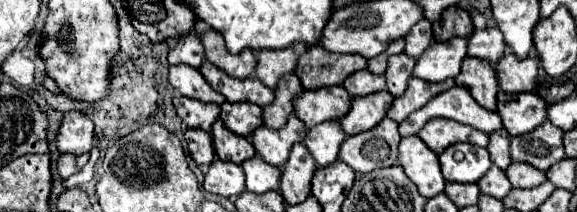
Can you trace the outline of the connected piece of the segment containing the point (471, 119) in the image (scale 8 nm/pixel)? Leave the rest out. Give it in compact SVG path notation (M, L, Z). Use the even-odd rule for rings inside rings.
M453 86L451 90L435 96L429 104L413 112L407 120L399 124L401 136L419 134L419 130L431 120L431 118L451 118L457 122L463 122L467 126L473 126L485 134L491 134L499 128L503 128L503 120L497 112L485 110L479 106L467 88Z

